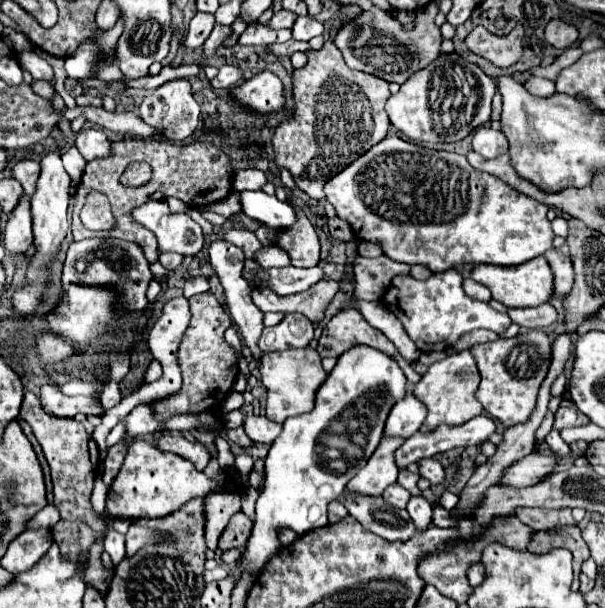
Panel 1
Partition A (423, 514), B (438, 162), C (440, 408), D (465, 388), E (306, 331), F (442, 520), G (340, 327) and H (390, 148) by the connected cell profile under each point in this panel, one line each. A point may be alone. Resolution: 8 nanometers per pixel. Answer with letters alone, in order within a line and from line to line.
A
B H
C D
E
F
G

